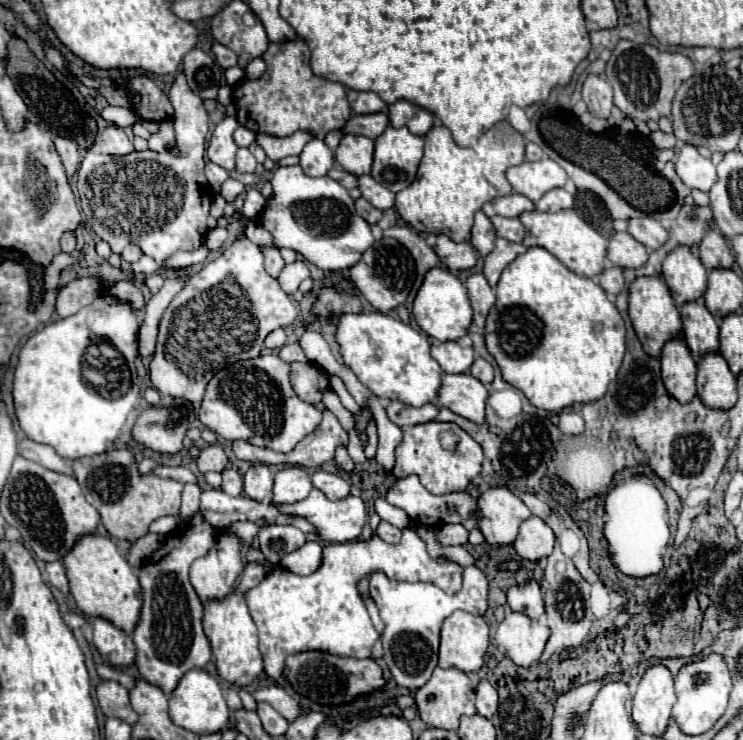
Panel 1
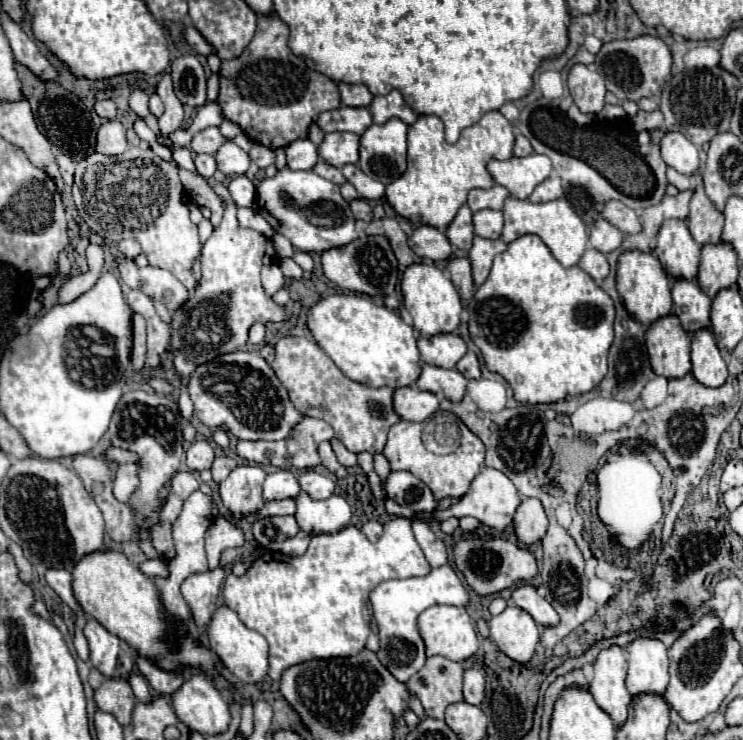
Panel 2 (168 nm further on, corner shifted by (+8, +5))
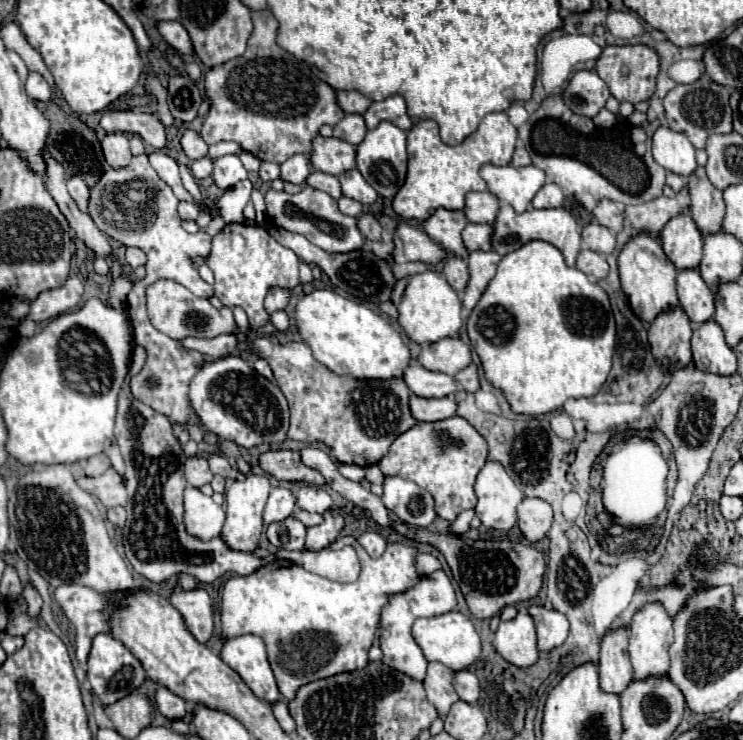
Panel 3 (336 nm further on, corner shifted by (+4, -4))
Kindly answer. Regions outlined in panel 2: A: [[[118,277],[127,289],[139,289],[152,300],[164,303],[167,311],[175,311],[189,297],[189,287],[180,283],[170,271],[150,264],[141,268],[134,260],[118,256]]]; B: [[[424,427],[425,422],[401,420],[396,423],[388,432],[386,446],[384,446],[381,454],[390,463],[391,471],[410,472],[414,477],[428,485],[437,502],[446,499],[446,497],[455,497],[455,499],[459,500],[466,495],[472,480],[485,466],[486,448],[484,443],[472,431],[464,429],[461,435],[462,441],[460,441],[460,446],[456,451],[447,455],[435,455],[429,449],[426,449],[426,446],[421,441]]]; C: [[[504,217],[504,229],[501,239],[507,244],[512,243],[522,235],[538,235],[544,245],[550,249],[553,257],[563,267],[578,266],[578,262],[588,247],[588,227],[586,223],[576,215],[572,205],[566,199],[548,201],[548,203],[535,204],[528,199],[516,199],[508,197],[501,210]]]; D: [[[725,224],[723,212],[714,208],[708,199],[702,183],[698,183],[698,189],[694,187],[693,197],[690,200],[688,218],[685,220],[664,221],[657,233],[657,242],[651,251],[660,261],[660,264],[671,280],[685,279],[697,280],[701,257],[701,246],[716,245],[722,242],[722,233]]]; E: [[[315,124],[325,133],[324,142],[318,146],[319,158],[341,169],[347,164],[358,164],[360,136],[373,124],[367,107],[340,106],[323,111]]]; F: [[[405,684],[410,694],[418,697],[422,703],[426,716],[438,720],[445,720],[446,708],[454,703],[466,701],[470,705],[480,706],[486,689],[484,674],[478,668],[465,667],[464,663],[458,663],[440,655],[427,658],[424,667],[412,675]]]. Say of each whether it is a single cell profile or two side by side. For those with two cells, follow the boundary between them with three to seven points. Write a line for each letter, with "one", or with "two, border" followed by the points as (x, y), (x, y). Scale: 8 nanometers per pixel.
A: one
B: one
C: one
D: two, border (685, 220), (684, 222), (691, 236), (701, 245)
E: two, border (325, 133), (330, 131), (349, 131), (359, 136)
F: two, border (466, 667), (462, 681), (464, 700)

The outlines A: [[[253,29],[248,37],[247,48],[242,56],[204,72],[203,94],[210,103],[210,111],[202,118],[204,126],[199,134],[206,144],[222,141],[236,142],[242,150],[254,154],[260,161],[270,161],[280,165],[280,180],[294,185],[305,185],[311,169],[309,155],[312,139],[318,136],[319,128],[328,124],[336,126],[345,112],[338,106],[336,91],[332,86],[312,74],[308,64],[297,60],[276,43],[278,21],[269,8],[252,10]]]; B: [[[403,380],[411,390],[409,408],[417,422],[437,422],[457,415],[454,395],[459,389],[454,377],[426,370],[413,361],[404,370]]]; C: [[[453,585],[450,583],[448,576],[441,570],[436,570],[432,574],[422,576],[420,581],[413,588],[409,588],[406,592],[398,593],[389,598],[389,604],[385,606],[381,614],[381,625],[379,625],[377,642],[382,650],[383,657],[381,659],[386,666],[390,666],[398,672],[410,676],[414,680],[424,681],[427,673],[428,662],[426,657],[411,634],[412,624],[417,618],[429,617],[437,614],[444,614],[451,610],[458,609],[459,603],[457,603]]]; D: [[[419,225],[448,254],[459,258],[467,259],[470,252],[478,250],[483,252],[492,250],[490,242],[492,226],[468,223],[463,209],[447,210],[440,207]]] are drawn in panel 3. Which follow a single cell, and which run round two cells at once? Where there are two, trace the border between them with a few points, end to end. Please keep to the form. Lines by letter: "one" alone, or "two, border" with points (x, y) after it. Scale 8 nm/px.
A: two, border (307, 156), (303, 153), (294, 153), (279, 164)
B: two, border (411, 393), (413, 392), (422, 397), (453, 396)
C: one
D: two, border (468, 223), (461, 229), (463, 246), (468, 253)

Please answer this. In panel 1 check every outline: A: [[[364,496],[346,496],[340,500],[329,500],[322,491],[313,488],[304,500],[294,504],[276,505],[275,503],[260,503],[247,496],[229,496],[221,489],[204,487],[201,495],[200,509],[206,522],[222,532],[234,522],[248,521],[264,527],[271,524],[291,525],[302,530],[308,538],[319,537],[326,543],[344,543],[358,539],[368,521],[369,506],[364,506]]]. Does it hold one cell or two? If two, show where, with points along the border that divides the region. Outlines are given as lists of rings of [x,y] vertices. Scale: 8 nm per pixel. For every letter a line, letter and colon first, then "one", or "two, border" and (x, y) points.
A: two, border (279, 505), (278, 508), (281, 511), (303, 517), (316, 530), (317, 536)

